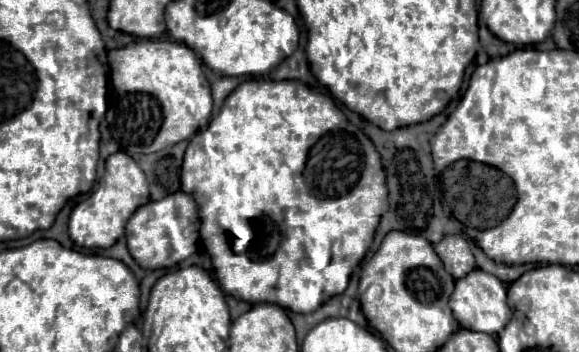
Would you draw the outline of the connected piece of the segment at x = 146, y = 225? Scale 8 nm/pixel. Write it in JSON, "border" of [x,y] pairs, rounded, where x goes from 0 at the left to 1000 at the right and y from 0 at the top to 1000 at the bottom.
{"border":[[[320,545],[292,551],[282,568],[244,585],[219,631],[219,699],[237,750],[250,767],[299,761],[340,710],[344,688],[344,614],[337,568]]]}

